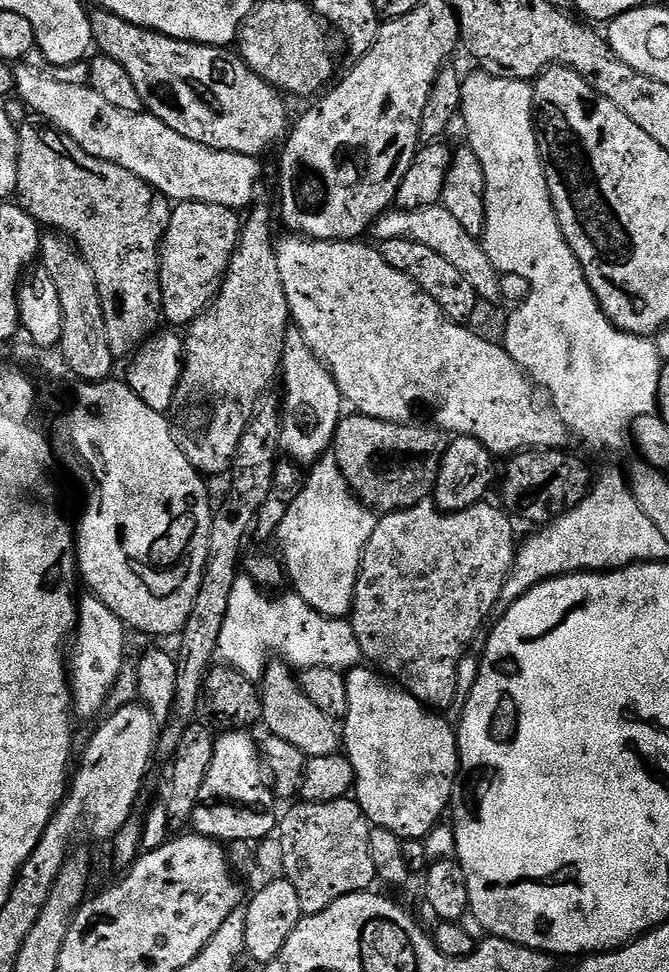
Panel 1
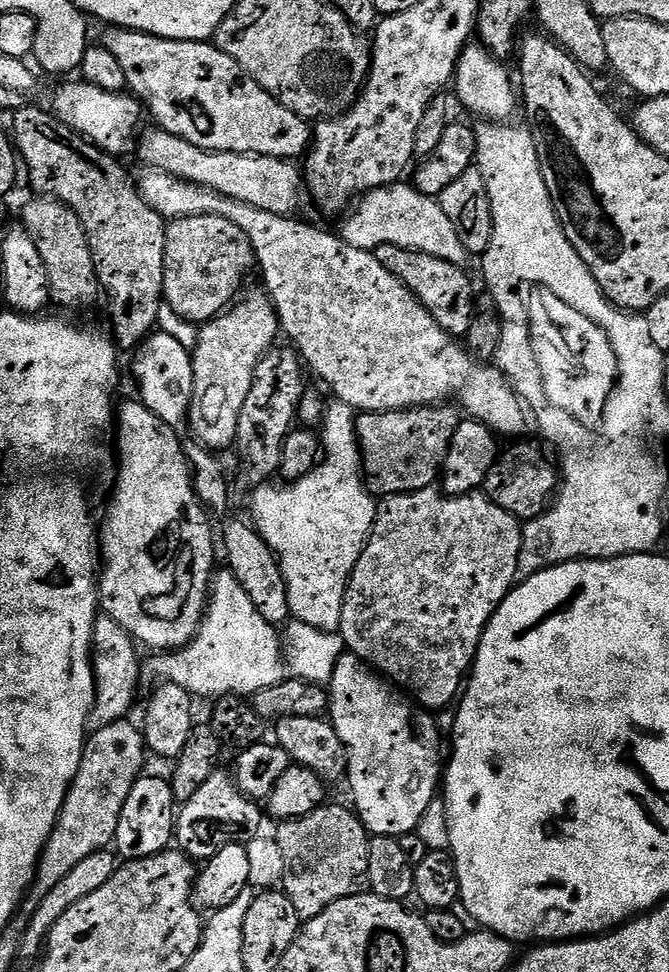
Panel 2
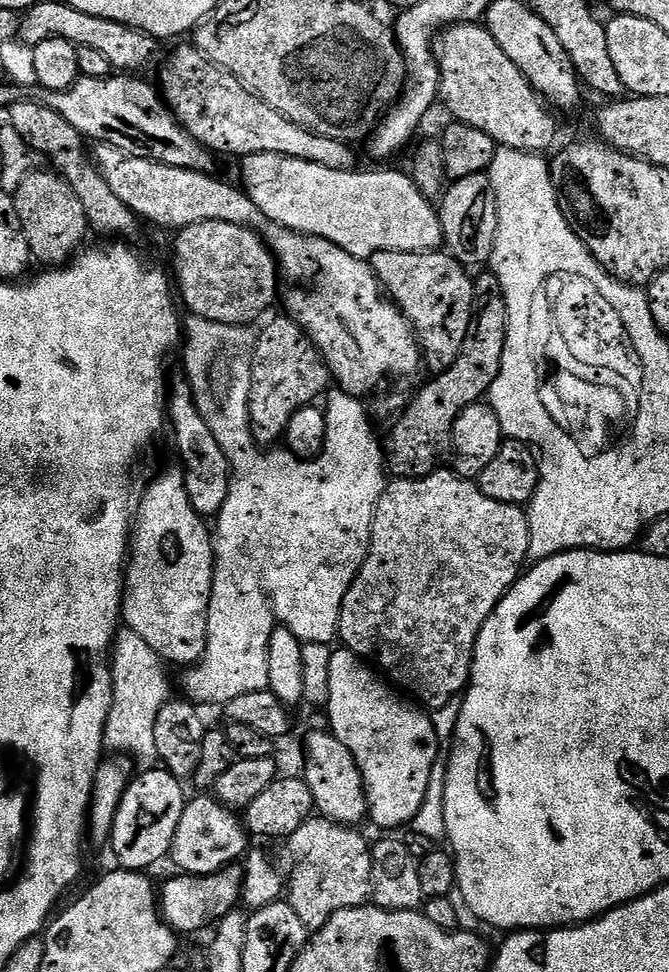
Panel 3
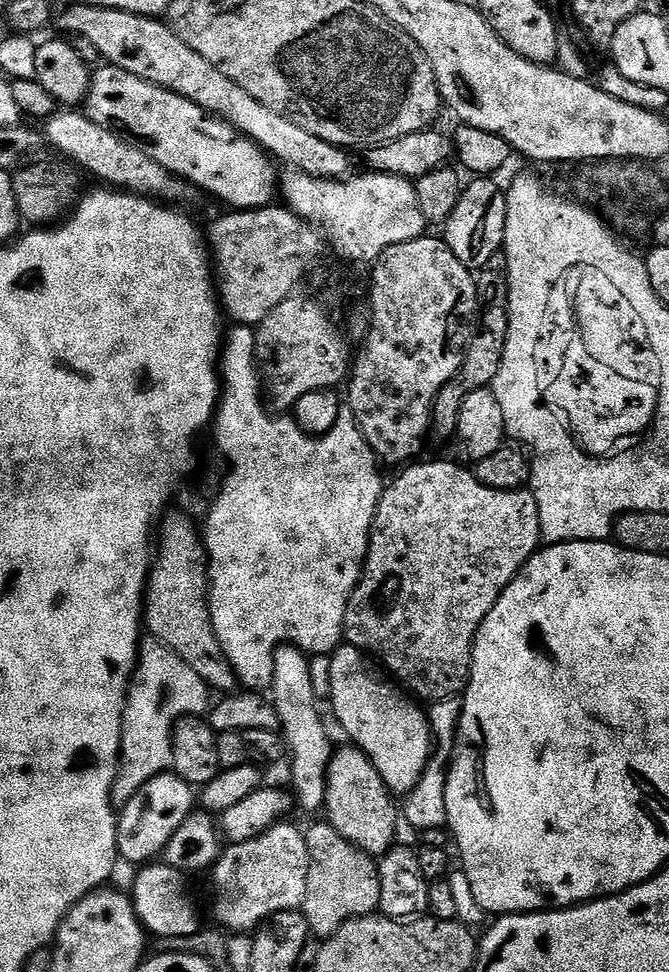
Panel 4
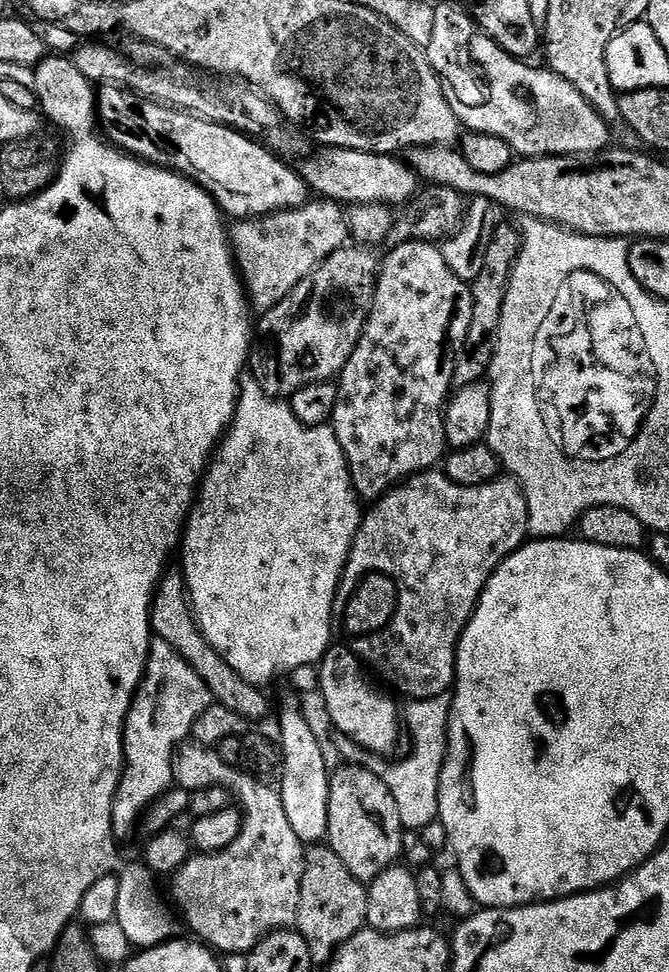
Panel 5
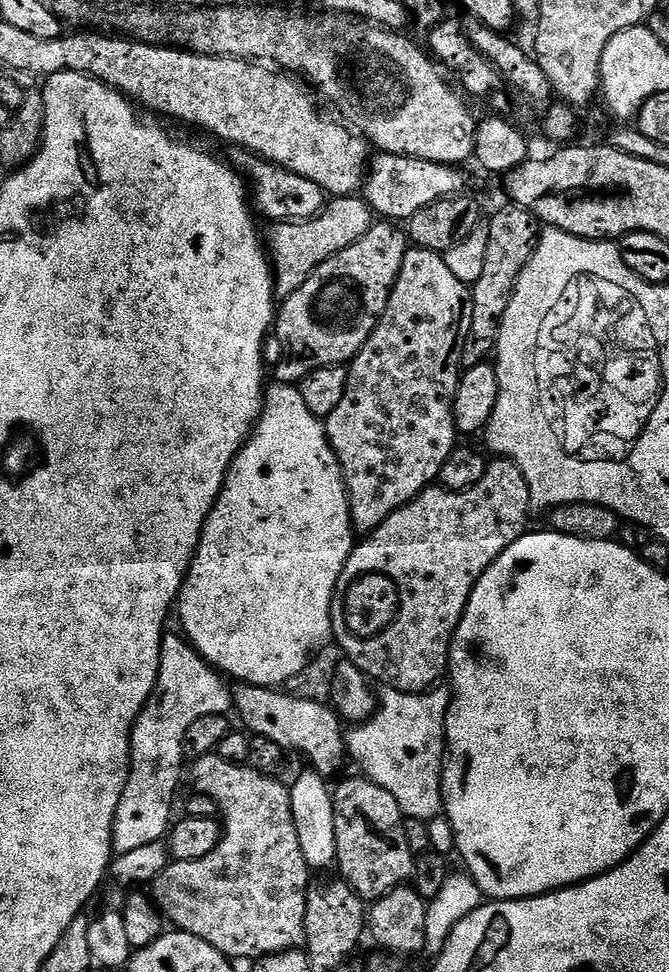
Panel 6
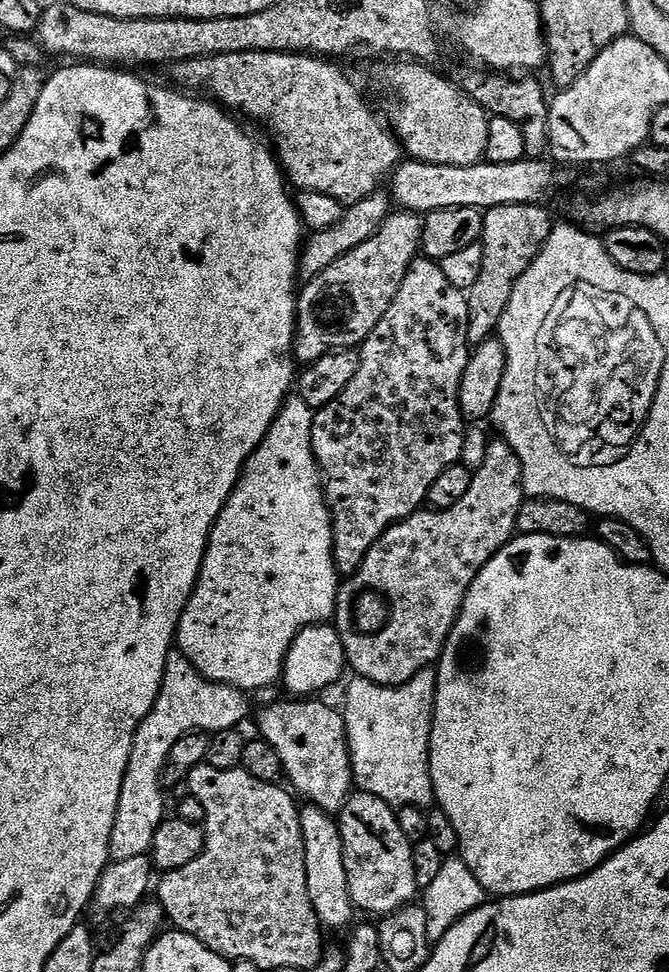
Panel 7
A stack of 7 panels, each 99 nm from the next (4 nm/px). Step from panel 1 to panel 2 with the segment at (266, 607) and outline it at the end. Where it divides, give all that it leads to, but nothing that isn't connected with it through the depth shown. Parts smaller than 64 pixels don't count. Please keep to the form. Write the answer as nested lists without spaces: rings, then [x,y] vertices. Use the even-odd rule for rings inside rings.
[[[227,568],[221,569],[213,579],[205,617],[195,639],[185,649],[164,650],[148,656],[140,665],[140,688],[146,694],[156,691],[159,685],[174,684],[196,698],[248,698],[266,686],[289,680],[279,629],[262,618],[242,584]]]

